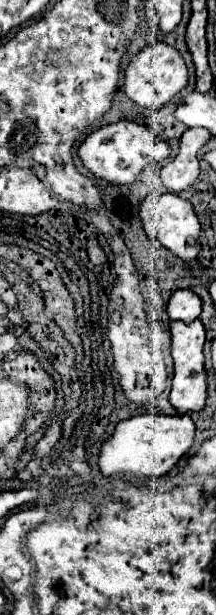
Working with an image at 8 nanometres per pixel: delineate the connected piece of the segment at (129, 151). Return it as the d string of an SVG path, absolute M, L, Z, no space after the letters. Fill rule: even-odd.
M122 120L90 134L78 148L78 156L94 176L112 184L132 184L148 164L166 160L170 156L170 146L156 138L146 126Z

